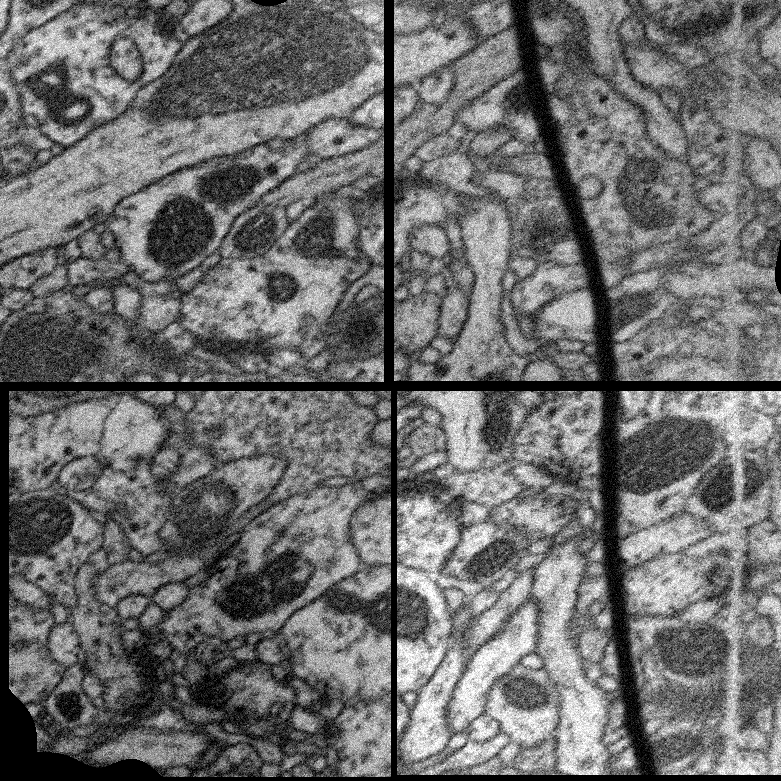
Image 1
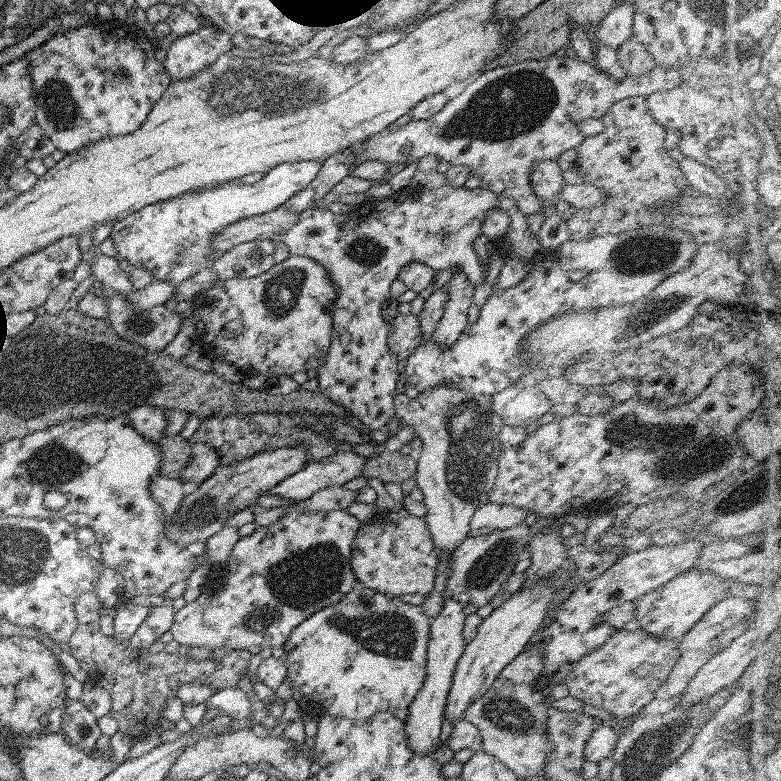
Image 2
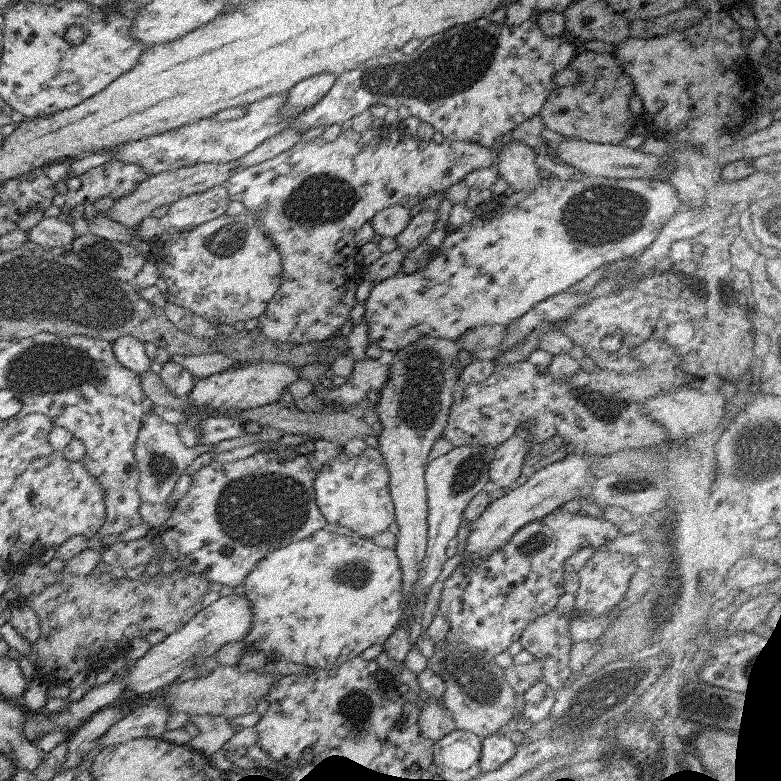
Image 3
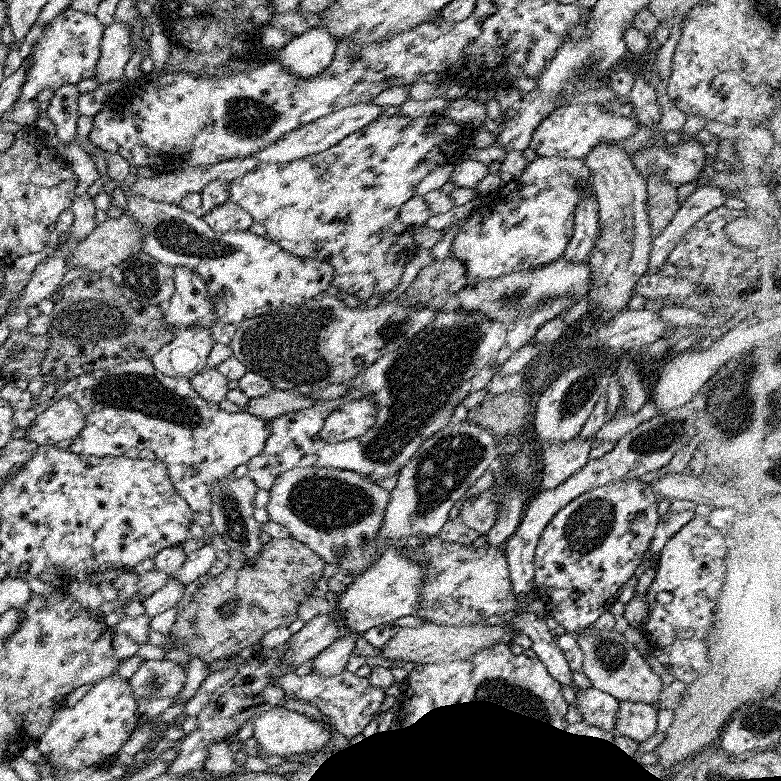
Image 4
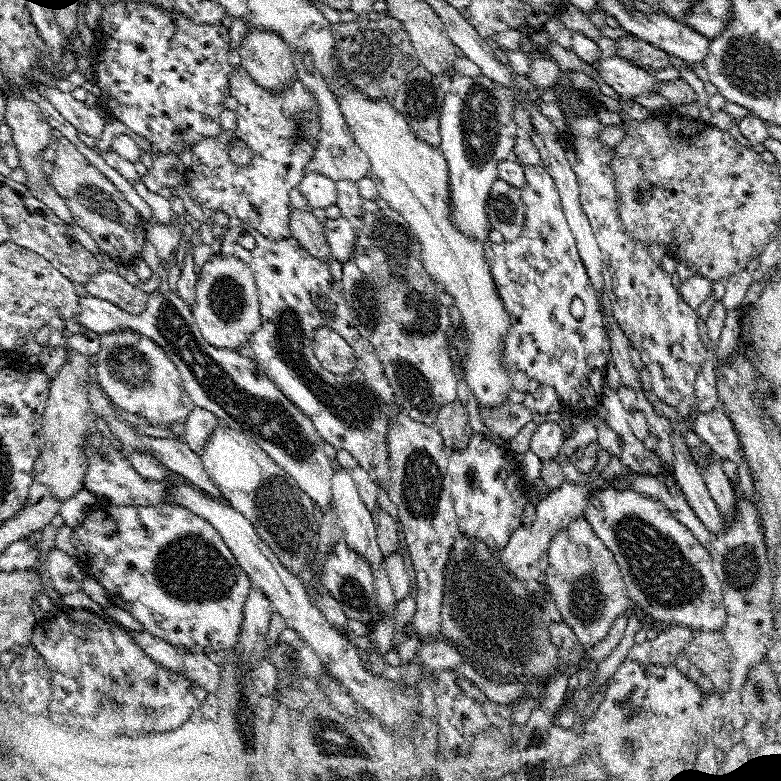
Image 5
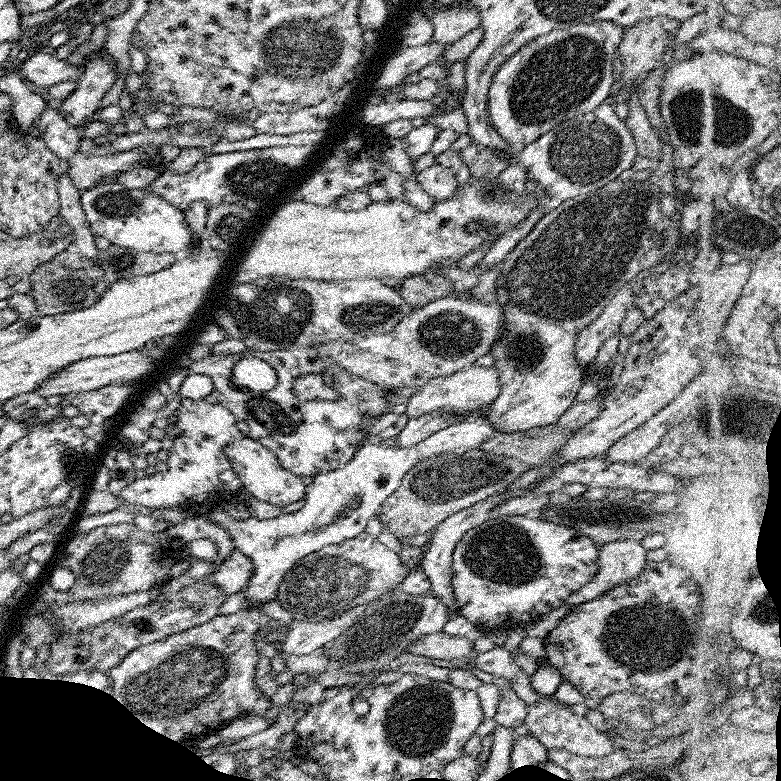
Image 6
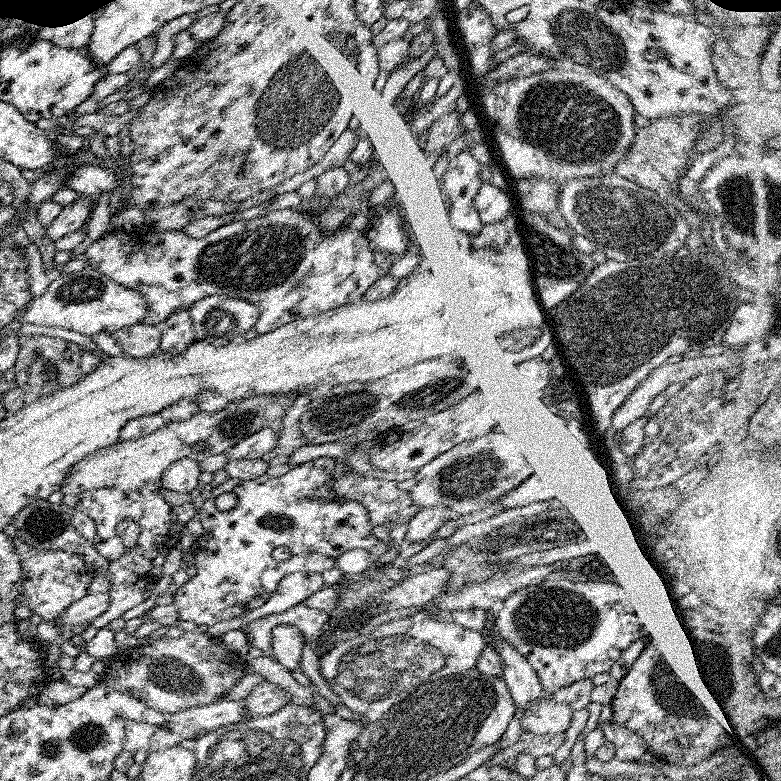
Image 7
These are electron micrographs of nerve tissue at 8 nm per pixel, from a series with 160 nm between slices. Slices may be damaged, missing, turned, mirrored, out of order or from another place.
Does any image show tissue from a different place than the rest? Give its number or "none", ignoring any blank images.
none

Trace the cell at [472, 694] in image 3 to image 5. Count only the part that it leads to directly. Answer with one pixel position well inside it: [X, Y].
[1, 615]

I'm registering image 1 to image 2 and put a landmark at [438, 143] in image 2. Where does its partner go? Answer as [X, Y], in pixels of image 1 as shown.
[462, 118]

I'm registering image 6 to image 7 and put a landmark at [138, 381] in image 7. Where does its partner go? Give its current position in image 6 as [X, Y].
[158, 298]

